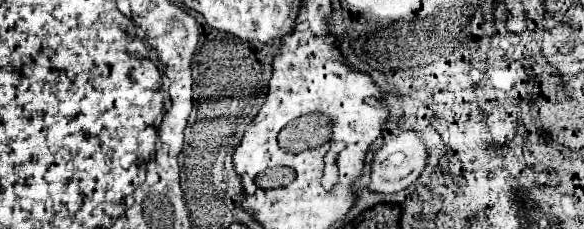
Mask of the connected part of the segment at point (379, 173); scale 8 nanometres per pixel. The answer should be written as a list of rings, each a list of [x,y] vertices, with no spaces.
[[[405,131],[397,137],[393,137],[391,141],[387,141],[383,147],[379,147],[373,153],[373,161],[371,161],[371,183],[369,183],[369,191],[373,193],[397,193],[407,189],[423,171],[423,167],[427,165],[427,149],[425,143],[413,133],[413,131]]]

